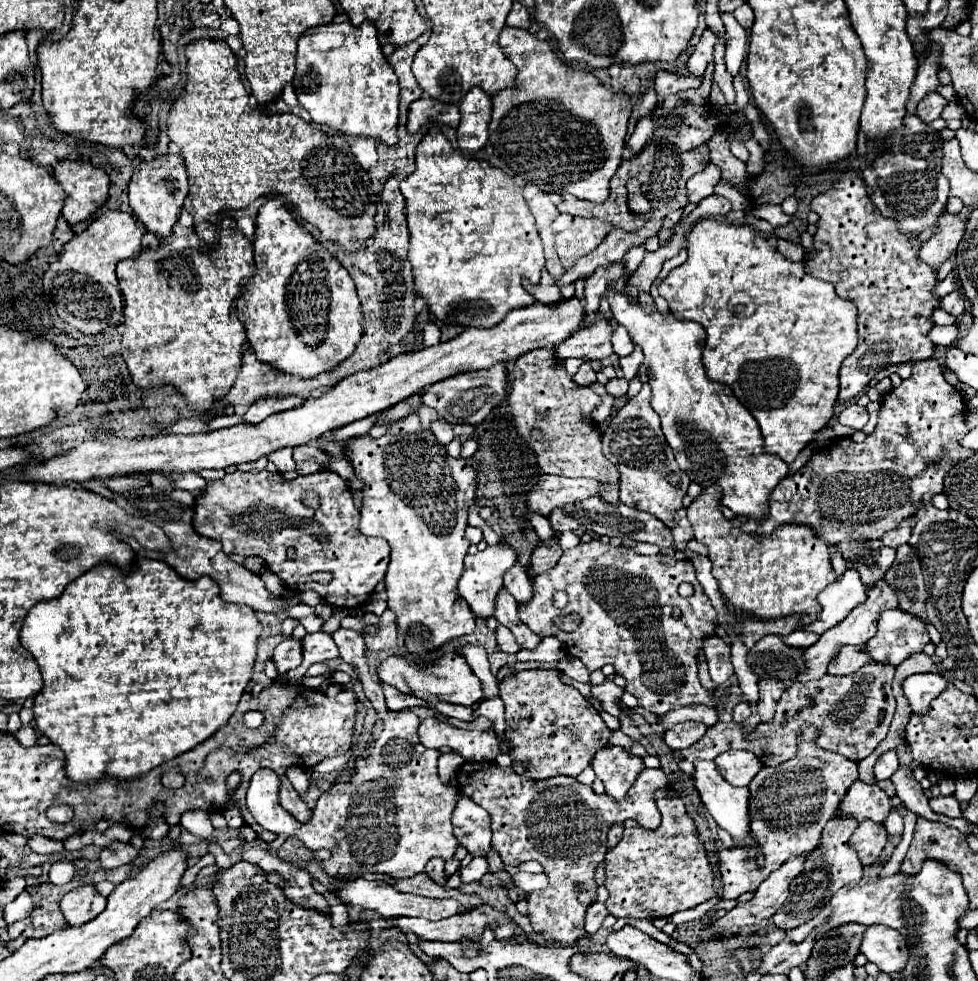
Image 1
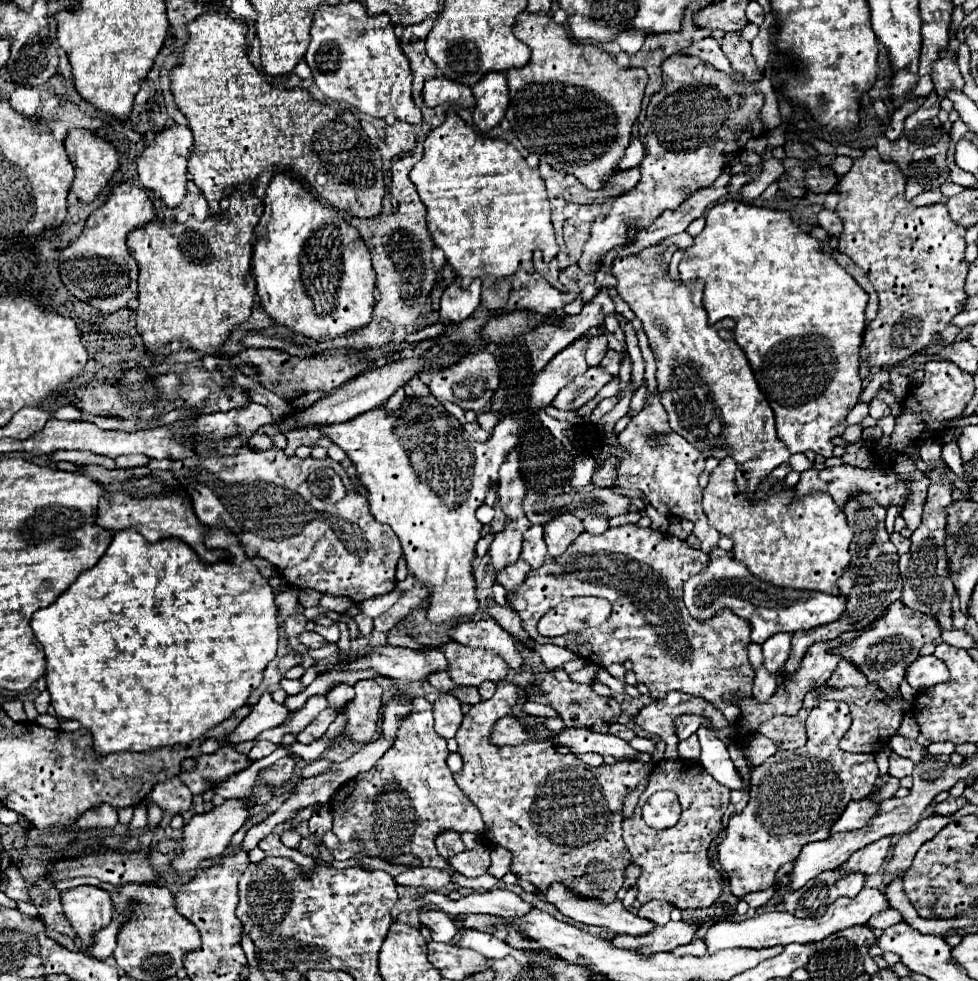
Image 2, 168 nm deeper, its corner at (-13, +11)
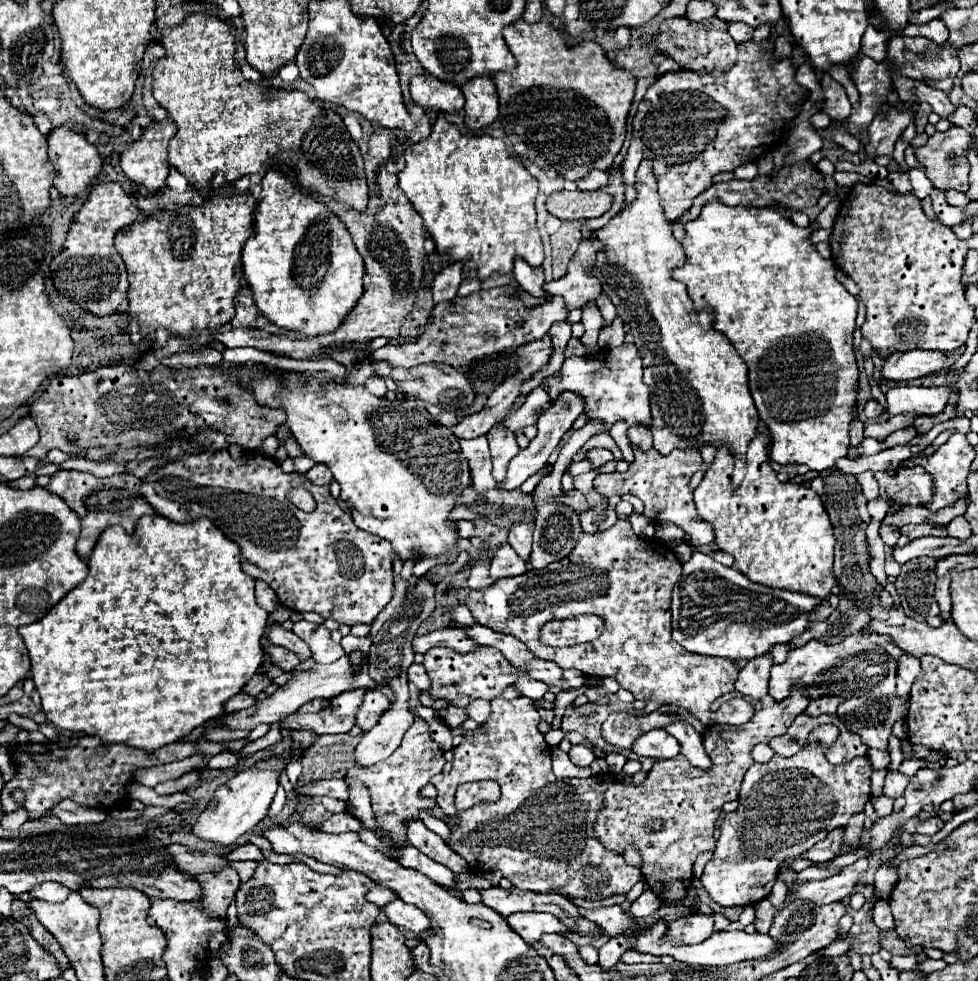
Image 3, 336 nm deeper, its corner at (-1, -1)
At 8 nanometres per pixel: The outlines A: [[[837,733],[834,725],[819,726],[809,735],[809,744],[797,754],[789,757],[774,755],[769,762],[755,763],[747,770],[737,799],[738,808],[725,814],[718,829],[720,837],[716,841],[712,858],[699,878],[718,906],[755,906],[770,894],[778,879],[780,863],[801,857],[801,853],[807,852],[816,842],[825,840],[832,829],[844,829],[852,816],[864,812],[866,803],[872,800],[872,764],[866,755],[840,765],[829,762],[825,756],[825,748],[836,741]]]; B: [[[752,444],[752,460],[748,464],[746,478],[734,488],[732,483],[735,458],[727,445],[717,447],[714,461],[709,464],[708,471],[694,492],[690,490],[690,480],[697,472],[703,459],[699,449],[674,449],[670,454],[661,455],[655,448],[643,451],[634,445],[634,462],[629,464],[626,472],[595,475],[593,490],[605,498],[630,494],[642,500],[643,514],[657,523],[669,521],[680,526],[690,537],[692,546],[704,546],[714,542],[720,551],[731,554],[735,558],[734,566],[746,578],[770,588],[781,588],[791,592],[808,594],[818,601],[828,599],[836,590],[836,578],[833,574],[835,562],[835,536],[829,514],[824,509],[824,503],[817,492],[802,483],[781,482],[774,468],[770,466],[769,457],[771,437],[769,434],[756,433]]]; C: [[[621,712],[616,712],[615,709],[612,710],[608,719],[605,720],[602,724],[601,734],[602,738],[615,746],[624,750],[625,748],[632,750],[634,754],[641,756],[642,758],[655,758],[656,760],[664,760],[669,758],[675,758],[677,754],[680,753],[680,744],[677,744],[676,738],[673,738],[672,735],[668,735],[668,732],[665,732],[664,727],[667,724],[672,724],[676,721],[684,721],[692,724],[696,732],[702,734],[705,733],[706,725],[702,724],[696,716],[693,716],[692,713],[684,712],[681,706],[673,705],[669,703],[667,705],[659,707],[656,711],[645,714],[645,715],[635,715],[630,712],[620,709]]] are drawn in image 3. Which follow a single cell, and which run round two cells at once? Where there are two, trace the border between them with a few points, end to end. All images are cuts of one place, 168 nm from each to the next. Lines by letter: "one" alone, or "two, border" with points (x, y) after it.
A: one
B: two, border (693, 492), (692, 498), (695, 508), (698, 514), (711, 525), (715, 540)
C: two, border (663, 729), (654, 728), (640, 735), (629, 748)

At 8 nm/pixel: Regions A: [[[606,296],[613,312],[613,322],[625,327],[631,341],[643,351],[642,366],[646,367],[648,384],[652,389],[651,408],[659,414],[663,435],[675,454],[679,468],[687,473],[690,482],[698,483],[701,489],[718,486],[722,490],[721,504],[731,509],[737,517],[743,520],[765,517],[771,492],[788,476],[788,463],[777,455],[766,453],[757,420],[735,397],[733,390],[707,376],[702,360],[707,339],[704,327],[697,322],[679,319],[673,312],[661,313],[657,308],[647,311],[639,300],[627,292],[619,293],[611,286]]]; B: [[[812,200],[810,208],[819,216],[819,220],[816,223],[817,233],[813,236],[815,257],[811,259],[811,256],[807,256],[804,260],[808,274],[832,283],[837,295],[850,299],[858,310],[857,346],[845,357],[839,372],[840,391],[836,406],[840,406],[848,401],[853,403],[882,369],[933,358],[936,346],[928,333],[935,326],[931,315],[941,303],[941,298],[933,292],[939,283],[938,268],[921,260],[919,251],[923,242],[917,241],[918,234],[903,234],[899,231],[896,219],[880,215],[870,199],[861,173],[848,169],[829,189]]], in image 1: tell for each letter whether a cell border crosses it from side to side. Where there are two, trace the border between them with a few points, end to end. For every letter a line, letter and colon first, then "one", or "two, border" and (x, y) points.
A: one
B: one

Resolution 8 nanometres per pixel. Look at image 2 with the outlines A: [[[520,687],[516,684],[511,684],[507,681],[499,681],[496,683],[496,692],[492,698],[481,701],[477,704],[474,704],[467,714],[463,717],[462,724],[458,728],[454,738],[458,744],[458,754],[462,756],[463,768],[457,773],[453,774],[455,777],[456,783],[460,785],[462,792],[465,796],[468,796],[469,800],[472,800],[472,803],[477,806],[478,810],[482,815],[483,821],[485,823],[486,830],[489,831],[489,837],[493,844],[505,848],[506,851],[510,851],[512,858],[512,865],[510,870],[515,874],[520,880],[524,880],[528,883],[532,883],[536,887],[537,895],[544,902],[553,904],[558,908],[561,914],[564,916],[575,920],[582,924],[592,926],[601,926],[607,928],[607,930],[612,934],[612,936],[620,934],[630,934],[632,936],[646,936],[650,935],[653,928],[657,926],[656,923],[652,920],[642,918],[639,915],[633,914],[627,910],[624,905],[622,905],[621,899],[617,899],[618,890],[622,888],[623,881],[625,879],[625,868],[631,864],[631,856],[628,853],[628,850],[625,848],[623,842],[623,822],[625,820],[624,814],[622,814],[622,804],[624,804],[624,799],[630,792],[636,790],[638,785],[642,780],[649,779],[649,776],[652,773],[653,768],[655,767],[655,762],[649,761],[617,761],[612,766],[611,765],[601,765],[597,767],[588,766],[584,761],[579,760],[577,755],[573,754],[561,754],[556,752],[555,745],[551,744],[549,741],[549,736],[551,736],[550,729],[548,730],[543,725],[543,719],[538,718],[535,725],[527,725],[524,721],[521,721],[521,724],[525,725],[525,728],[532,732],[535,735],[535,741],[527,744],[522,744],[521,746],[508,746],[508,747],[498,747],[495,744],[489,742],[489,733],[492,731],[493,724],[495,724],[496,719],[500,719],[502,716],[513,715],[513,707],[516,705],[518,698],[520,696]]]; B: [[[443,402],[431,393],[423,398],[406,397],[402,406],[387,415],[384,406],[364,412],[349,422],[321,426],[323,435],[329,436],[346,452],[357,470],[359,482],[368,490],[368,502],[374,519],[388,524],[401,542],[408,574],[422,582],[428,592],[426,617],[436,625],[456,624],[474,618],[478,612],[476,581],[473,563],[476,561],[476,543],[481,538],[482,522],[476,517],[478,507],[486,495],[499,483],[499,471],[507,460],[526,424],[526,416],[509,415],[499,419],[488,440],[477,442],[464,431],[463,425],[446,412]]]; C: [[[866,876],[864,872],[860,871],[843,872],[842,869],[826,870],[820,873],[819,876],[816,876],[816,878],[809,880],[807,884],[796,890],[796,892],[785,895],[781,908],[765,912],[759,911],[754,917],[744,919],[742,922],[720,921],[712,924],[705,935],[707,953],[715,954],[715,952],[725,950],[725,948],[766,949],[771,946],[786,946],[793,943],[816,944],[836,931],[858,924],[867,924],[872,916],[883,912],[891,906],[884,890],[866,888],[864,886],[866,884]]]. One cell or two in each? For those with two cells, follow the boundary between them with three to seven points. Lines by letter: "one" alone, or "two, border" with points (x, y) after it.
A: two, border (538, 891), (544, 892), (554, 882), (559, 882), (574, 894), (605, 904), (617, 899)
B: one
C: two, border (864, 886), (856, 895), (838, 897), (821, 915), (798, 917), (781, 909)

